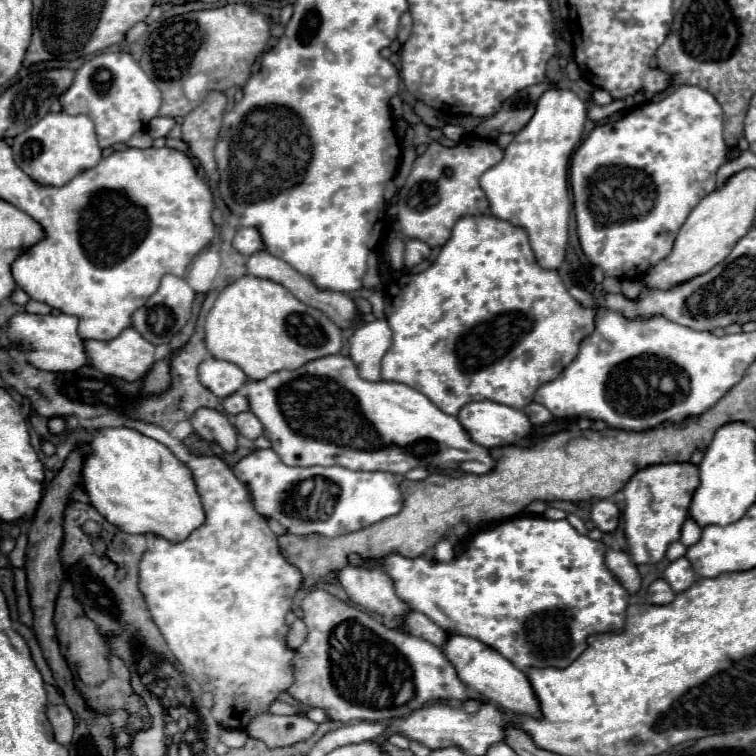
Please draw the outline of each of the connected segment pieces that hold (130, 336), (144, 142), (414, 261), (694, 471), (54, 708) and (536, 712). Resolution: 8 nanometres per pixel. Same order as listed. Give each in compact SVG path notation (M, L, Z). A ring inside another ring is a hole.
M128 327L112 341L84 341L90 363L112 377L136 381L154 365L154 345Z
M144 131L134 133L134 135L130 137L130 141L128 141L128 147L140 147L140 149L152 147L152 137L150 137L148 133L144 133Z
M408 239L406 241L406 249L404 249L404 263L406 263L406 267L418 265L428 255L430 255L430 247L424 241L418 241L418 239Z
M664 463L640 469L624 485L626 507L622 513L626 543L630 541L632 563L658 563L668 545L680 539L680 529L688 517L692 495L698 487L698 467L692 463Z
M64 703L62 705L48 705L46 715L48 715L48 721L54 727L56 741L62 743L62 745L68 745L72 741L72 733L74 733L74 715L72 715L72 711Z
M448 633L448 641L444 643L442 653L454 665L458 679L474 693L482 695L484 699L488 699L508 711L530 715L530 717L540 717L540 705L538 705L538 699L532 691L532 685L530 685L526 673L516 669L506 657L496 653L492 647L488 647L482 641L476 641L472 637Z

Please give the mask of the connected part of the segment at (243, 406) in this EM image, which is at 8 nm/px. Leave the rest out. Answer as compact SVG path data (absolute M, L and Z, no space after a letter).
M234 393L234 395L228 395L228 397L222 399L222 407L226 409L226 413L238 415L238 413L248 409L248 399L244 395L240 395L240 393Z

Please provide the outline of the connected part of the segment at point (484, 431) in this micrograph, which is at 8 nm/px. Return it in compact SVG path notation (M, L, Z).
M476 401L464 405L456 415L470 439L488 449L500 443L516 443L530 437L532 425L524 411L494 401Z

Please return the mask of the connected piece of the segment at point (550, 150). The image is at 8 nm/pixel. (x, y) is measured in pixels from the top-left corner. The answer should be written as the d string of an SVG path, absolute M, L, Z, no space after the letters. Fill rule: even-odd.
M550 87L538 97L536 111L528 125L524 125L506 147L504 159L480 177L480 187L490 201L492 215L528 231L536 261L544 269L558 269L566 255L568 219L572 209L568 193L568 161L582 141L584 121L584 101L568 87Z

